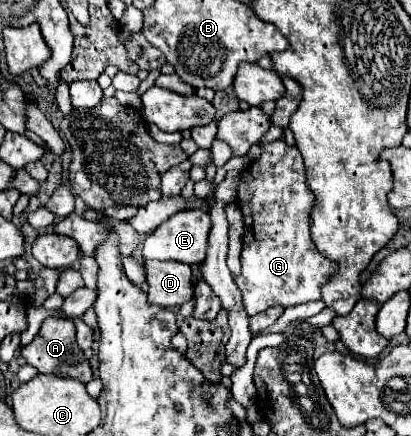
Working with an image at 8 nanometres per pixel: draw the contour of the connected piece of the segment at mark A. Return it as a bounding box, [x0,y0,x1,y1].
[20,317,92,383]

